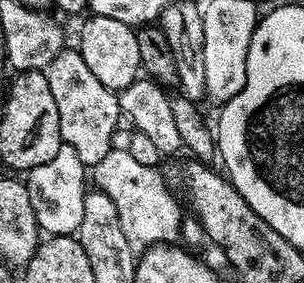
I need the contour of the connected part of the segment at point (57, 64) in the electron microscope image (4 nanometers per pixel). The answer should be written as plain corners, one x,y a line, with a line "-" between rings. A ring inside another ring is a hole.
63,49
46,67
48,85
52,85
52,97
56,97
56,109
60,113
60,137
65,146
76,149
76,157
88,169
93,169
104,155
115,146
114,130
120,120
118,95
100,83
88,69
78,49

